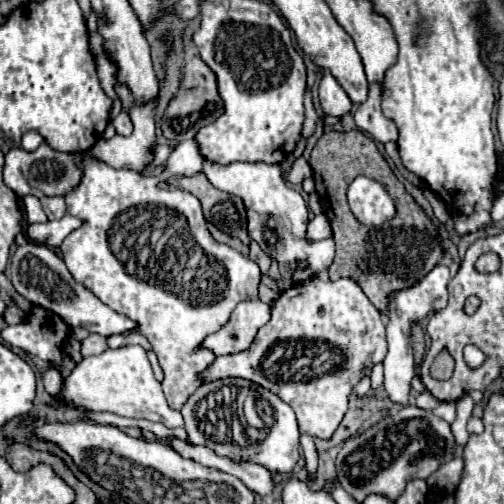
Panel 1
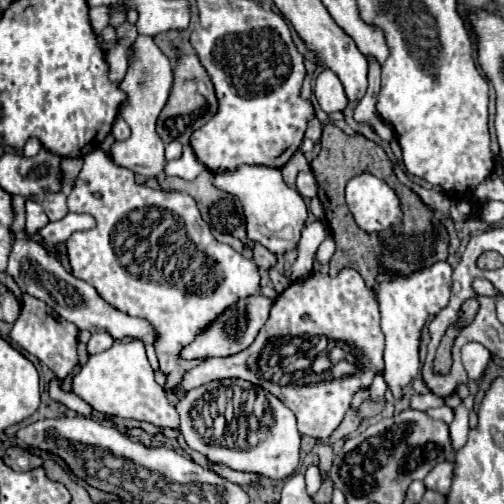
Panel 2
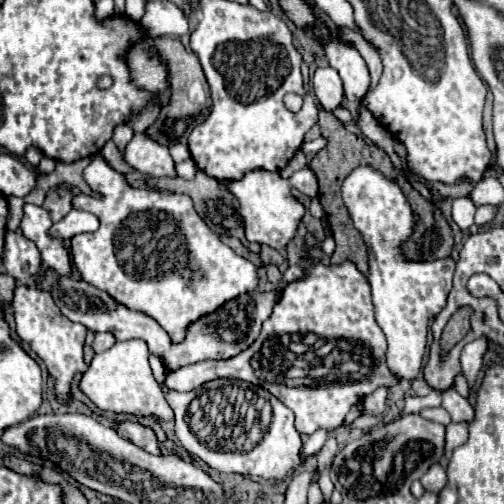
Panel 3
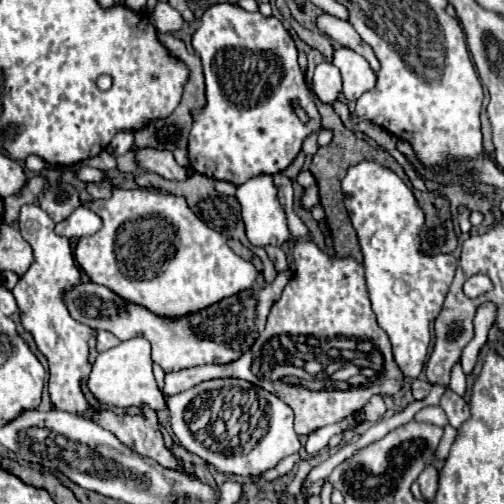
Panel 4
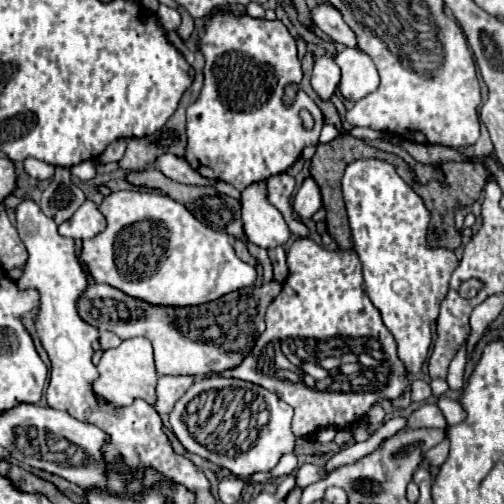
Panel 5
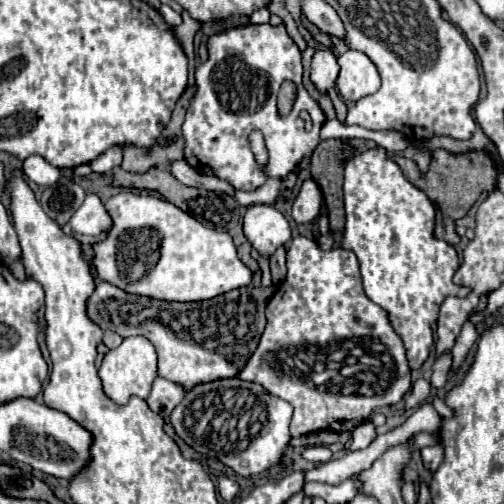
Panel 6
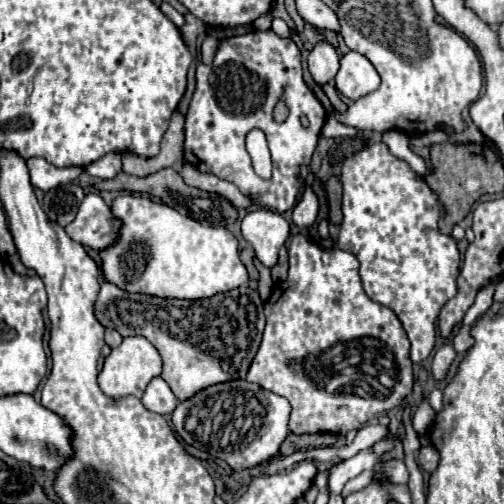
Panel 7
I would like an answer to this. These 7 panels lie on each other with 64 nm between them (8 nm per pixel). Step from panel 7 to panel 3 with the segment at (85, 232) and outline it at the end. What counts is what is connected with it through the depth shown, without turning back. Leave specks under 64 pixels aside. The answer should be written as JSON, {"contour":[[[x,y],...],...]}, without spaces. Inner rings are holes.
{"contour":[[[70,210],[60,222],[52,224],[52,228],[48,230],[48,236],[56,236],[62,240],[68,240],[76,234],[82,232],[96,232],[98,230],[98,218],[90,212],[84,210]]]}

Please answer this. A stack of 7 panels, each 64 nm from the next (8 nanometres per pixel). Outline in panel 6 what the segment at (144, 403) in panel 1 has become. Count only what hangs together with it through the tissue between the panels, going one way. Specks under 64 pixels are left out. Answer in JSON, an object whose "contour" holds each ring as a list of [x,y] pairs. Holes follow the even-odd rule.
{"contour":[[[134,336],[134,338],[124,338],[124,342],[110,350],[102,364],[100,364],[100,380],[102,380],[102,390],[104,394],[116,402],[116,404],[126,404],[130,400],[130,396],[140,396],[140,398],[148,398],[148,392],[152,390],[152,382],[156,380],[156,352],[150,340],[146,340],[144,336]]]}

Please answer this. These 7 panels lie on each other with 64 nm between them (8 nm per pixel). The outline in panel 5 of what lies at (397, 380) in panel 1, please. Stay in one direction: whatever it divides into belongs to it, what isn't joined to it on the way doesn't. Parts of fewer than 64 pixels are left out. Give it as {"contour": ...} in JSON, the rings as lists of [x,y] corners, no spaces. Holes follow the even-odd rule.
{"contour":[[[356,160],[352,164],[348,164],[346,172],[344,172],[344,178],[342,178],[342,192],[344,192],[344,202],[346,202],[346,212],[348,212],[348,220],[350,220],[350,228],[352,228],[352,240],[354,240],[354,248],[356,248],[356,254],[362,262],[362,272],[364,272],[364,288],[366,288],[366,294],[368,298],[372,300],[372,304],[380,310],[380,316],[382,316],[382,322],[384,326],[392,332],[396,344],[398,344],[398,356],[400,360],[404,362],[404,368],[408,374],[418,374],[424,360],[428,358],[428,350],[430,350],[430,344],[432,344],[432,334],[430,334],[430,326],[432,322],[438,318],[438,310],[440,310],[440,302],[444,300],[444,296],[448,294],[448,282],[450,282],[450,276],[454,272],[454,268],[458,266],[458,258],[452,250],[446,250],[446,248],[434,248],[430,250],[428,244],[426,244],[426,230],[428,230],[428,222],[430,222],[430,212],[426,210],[422,198],[396,174],[394,166],[384,162],[384,160]]]}

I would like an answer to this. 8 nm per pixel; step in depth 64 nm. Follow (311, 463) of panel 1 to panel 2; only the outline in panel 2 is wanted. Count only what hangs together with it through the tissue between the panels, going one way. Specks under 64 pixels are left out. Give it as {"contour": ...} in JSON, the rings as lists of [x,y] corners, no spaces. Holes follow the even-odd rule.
{"contour":[[[310,464],[308,468],[306,468],[306,472],[304,472],[304,476],[306,476],[306,488],[308,488],[308,492],[310,492],[310,496],[314,496],[316,492],[318,492],[318,488],[320,488],[320,470],[318,470],[318,466],[316,464]]]}

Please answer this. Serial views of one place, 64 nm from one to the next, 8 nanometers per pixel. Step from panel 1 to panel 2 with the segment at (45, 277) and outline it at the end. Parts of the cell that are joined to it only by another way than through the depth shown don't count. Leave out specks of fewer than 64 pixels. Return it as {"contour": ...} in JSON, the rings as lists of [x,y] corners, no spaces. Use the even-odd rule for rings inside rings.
{"contour":[[[30,238],[14,240],[6,272],[16,280],[22,294],[30,294],[30,296],[36,296],[38,300],[44,300],[58,316],[76,324],[80,330],[108,332],[114,340],[122,336],[136,336],[136,338],[142,338],[144,342],[154,342],[156,338],[154,328],[146,320],[128,316],[124,312],[118,312],[110,304],[106,304],[90,284],[74,278],[56,256],[52,256],[42,244]]]}

